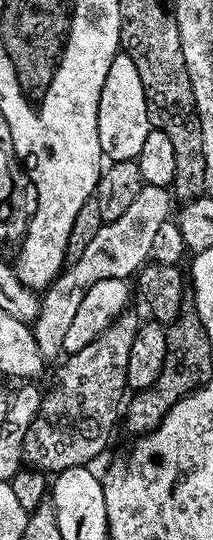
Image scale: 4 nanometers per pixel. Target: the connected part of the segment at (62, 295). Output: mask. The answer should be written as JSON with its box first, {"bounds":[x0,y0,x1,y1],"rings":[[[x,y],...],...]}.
{"bounds":[31,183,171,360],"rings":[[[150,183],[141,186],[135,201],[131,201],[131,206],[123,212],[123,217],[115,217],[115,221],[102,223],[95,237],[87,241],[79,261],[68,264],[61,274],[44,288],[40,296],[41,312],[31,324],[42,360],[56,360],[62,354],[63,337],[67,337],[67,329],[71,329],[71,317],[75,317],[79,310],[79,301],[83,301],[87,289],[91,289],[95,281],[128,280],[145,266],[151,256],[151,244],[157,230],[163,226],[163,221],[171,218],[169,199],[171,200],[169,187]]]}

